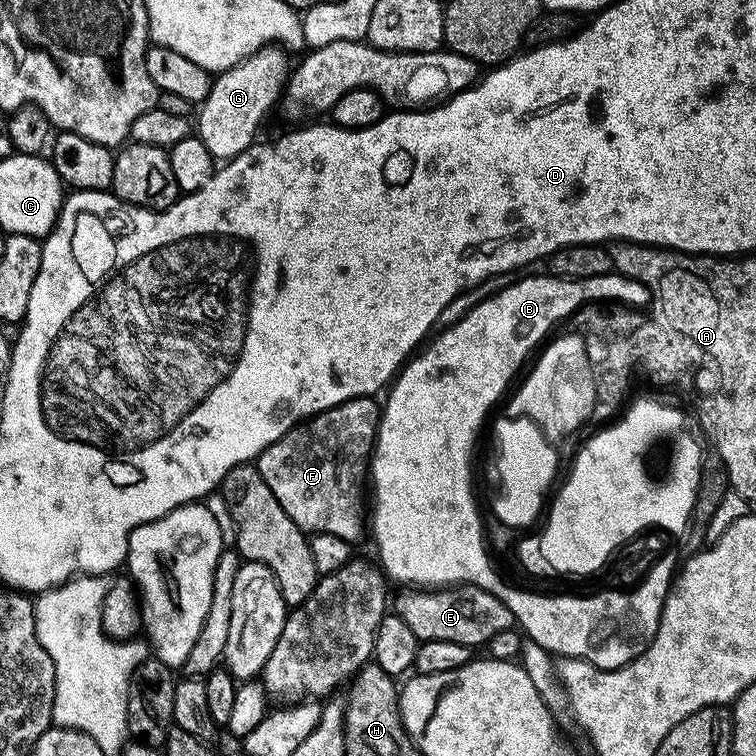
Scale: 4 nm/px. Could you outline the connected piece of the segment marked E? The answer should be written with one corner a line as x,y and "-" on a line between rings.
456,586
451,590
404,590
400,597
395,597
394,600
394,612
395,615
400,616
402,618
402,622
406,622
406,626
410,626
410,630
414,630
414,634
418,637
421,642
429,644
430,642
454,642
458,646
466,646
467,648
473,650
483,649
486,645
490,643
492,639
495,638
498,634
506,634
507,632
513,631
517,627
516,619
514,618
514,614
510,614
510,610
508,607
502,603
498,598
494,598
494,594
490,594
486,590
482,590
481,588
473,588
471,586

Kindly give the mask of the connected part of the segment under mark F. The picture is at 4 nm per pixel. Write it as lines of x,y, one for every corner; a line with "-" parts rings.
375,399
367,400
351,400
342,406
338,406
329,412
323,412
320,416
314,416
311,420
300,425
290,434
286,434
278,442
274,442
274,446
270,446
260,455
258,467
262,478
266,482
266,486
270,486
270,490
274,490
274,498
278,498
278,502
282,505
282,510
286,510
286,514
290,514
290,518
296,523
305,534
312,536
333,536
334,538
342,538
349,542
356,542
360,535
365,535
366,520
360,517
360,487
365,487
366,477
370,472
370,461
372,458
372,450
376,447
376,435
380,429
380,417
382,415
381,405

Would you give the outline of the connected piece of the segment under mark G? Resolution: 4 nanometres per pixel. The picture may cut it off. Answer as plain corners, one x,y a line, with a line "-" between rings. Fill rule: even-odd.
269,46
254,53
238,67
221,72
213,79
210,98
199,105
198,139
218,162
236,160
243,152
257,143
260,123
286,90
290,75
289,53
280,46

